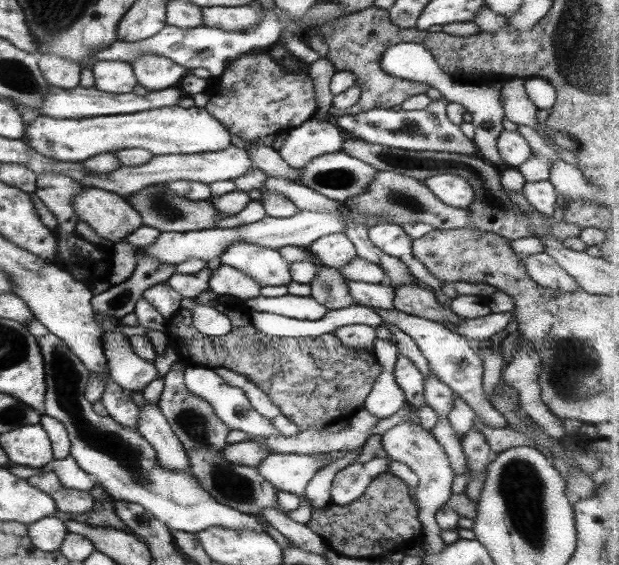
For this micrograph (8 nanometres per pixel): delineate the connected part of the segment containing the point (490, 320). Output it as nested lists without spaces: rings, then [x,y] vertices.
[[[499,312],[499,314],[489,313],[487,316],[476,319],[465,319],[464,322],[456,325],[456,332],[469,340],[490,339],[493,334],[506,328],[512,316],[511,312]]]

